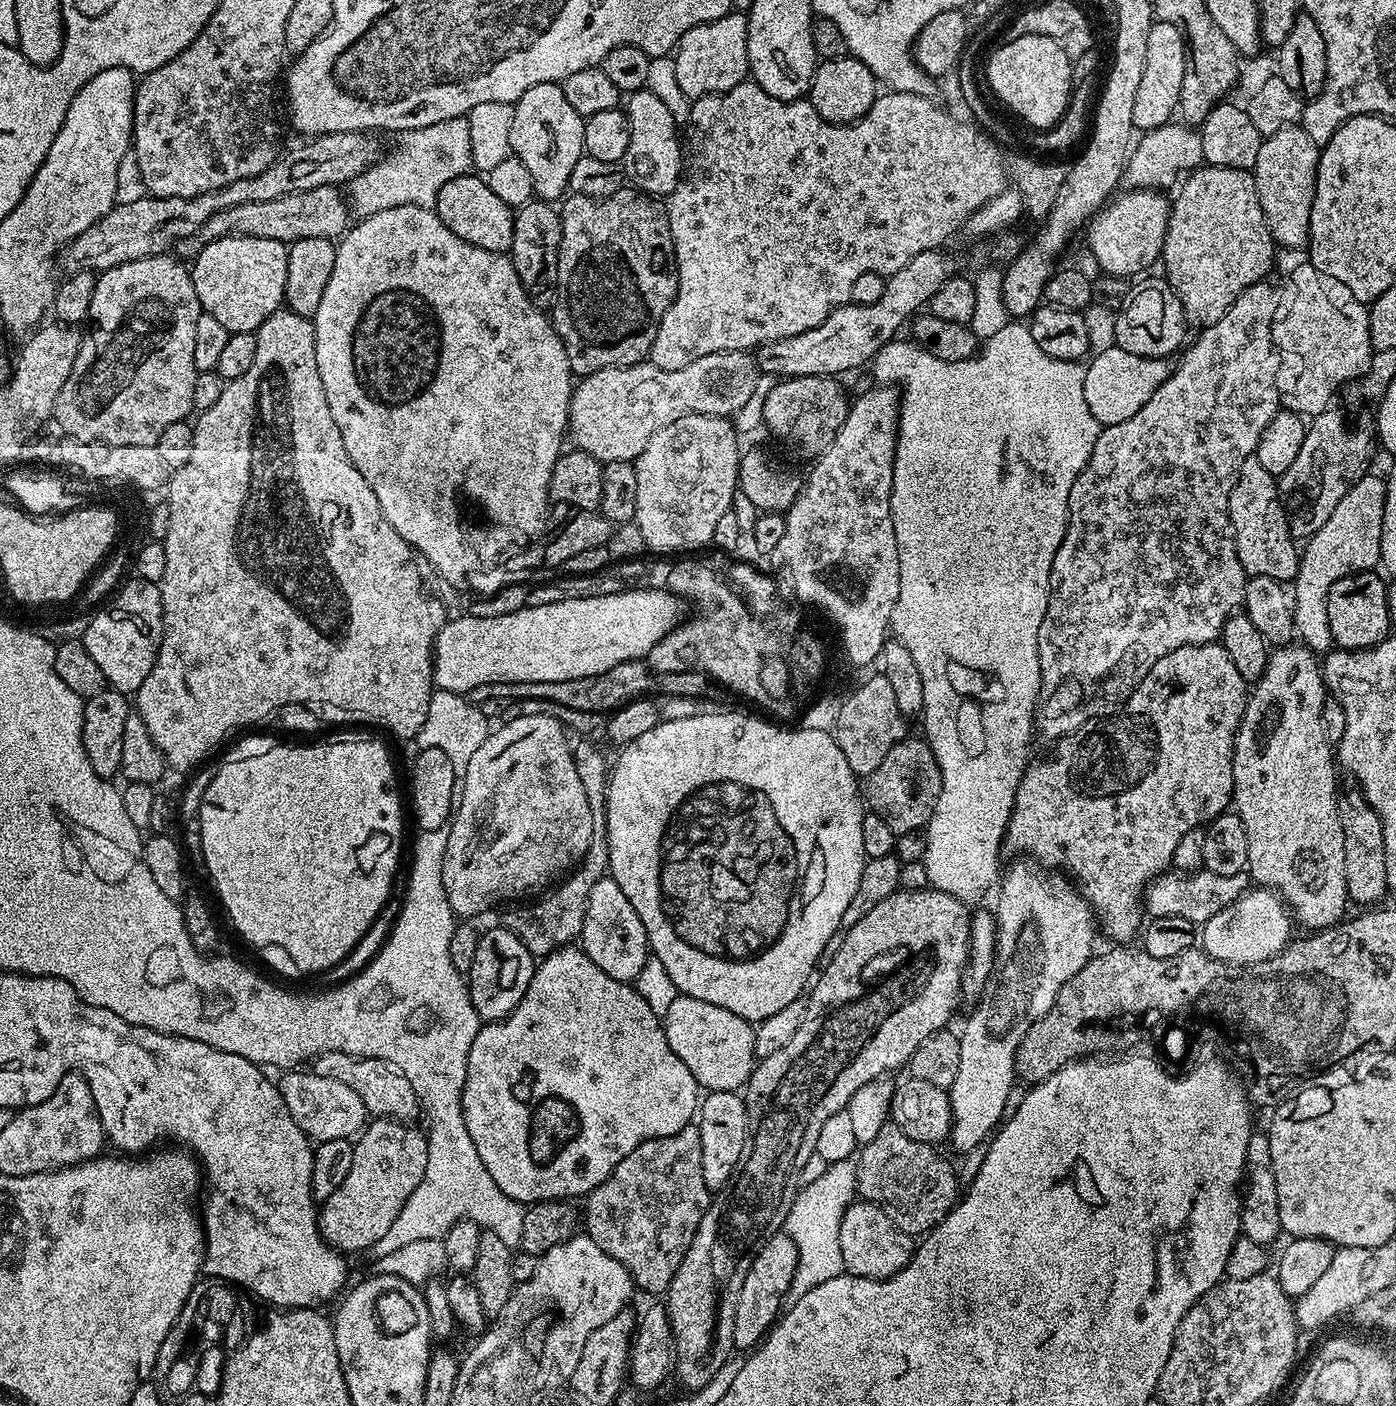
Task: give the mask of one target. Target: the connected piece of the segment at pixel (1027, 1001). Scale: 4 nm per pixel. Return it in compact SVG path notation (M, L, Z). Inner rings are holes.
M1020 858L1017 864L1012 864L1003 869L1002 875L998 880L998 892L1000 888L1000 897L996 900L996 908L994 907L994 915L996 917L996 957L992 960L992 973L988 975L987 980L982 985L984 993L980 996L980 1001L976 1004L976 1009L968 1016L968 1021L964 1024L964 1029L959 1029L960 1049L962 1054L958 1061L958 1074L954 1078L951 1088L948 1089L948 1097L952 1103L952 1135L950 1144L953 1144L961 1154L967 1154L989 1139L989 1136L996 1130L1001 1120L1005 1117L1008 1108L1008 1099L1010 1098L1010 1090L1017 1083L1016 1075L1016 1051L1022 1042L1022 1038L1026 1038L1026 1030L1030 1030L1030 1026L1038 1018L1042 1018L1054 1006L1054 1002L1058 998L1058 994L1062 990L1062 986L1066 982L1070 982L1070 978L1074 978L1074 974L1078 974L1078 970L1082 970L1082 966L1086 966L1086 962L1094 955L1096 944L1096 932L1098 936L1098 921L1093 913L1092 907L1084 901L1084 897L1073 886L1073 883L1059 871L1056 870L1040 870L1044 872L1035 872L1031 868L1033 865L1027 859Z

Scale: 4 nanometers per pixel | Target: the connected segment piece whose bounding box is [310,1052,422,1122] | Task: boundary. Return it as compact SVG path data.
M321 1052L311 1061L310 1070L322 1078L331 1078L332 1081L350 1086L365 1103L369 1117L412 1122L416 1115L421 1115L420 1099L414 1094L414 1086L410 1086L410 1078L382 1058L351 1056L345 1052Z

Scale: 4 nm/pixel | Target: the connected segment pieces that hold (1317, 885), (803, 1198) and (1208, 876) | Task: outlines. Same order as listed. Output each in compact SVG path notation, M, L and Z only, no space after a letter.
M1293 642L1287 646L1280 646L1275 649L1268 657L1268 665L1262 674L1262 678L1255 681L1254 687L1248 693L1248 704L1244 708L1244 716L1240 719L1240 728L1236 732L1236 741L1234 742L1234 754L1232 755L1232 773L1234 774L1234 786L1232 787L1232 804L1236 815L1242 818L1242 826L1246 826L1246 854L1248 855L1248 866L1246 869L1247 875L1251 877L1257 885L1263 886L1277 893L1285 905L1290 909L1291 915L1297 921L1300 920L1308 927L1308 930L1323 930L1331 928L1333 924L1339 924L1342 917L1345 915L1344 907L1349 907L1348 891L1346 890L1346 870L1344 869L1344 859L1346 858L1346 850L1342 846L1342 822L1340 821L1340 796L1336 792L1336 776L1338 777L1338 764L1334 759L1334 745L1326 738L1326 730L1322 726L1322 706L1324 705L1324 697L1326 689L1324 687L1324 677L1322 675L1322 664L1318 659L1317 653L1299 643Z
M847 1159L828 1164L824 1169L821 1176L814 1177L797 1191L783 1227L794 1246L798 1246L798 1270L794 1270L792 1284L788 1287L788 1296L792 1298L806 1294L806 1290L814 1290L814 1286L822 1286L822 1282L830 1282L830 1278L845 1275L838 1230L842 1226L842 1214L858 1196L856 1165Z
M1169 870L1163 876L1156 877L1148 885L1146 912L1149 917L1190 918L1190 922L1203 926L1207 920L1214 918L1214 914L1218 914L1218 910L1233 904L1239 896L1243 896L1245 892L1249 891L1249 888L1250 880L1244 872L1238 874L1214 874L1207 870L1201 870L1185 874Z

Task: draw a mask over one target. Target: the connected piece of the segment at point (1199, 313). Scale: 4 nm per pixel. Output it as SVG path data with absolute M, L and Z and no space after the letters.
M1208 164L1189 171L1187 176L1179 185L1181 188L1176 200L1174 196L1170 204L1162 253L1162 276L1182 302L1185 321L1189 325L1197 324L1197 329L1203 330L1218 322L1218 318L1230 310L1242 290L1261 283L1267 277L1264 275L1271 270L1278 248L1266 226L1256 193L1256 178L1249 169L1219 168Z

